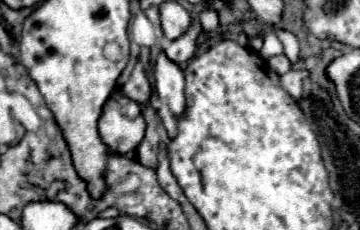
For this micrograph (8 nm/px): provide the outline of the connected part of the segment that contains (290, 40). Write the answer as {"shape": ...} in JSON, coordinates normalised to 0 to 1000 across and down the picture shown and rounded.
{"shape":[[[772,130],[767,148],[772,148],[778,183],[789,191],[789,235],[794,235],[794,252],[800,252],[811,278],[822,278],[828,226],[833,226],[833,200],[828,200],[822,157],[817,157],[811,139],[800,139],[800,130]]]}

